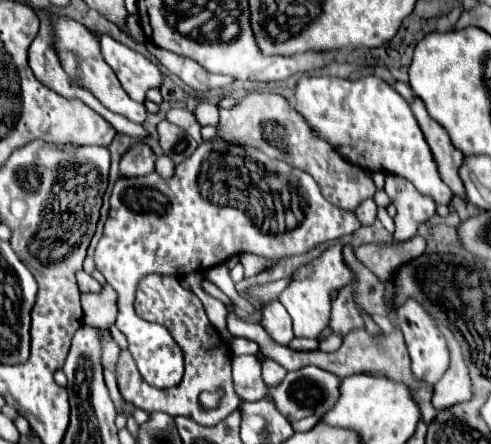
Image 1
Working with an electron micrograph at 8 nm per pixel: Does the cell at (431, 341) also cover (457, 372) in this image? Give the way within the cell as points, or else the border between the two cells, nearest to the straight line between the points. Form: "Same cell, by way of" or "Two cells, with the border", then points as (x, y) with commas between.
Two cells, with the border (434, 387), (443, 378), (443, 375), (445, 374), (445, 371), (448, 369), (450, 363), (450, 355), (446, 346), (446, 339), (443, 336), (443, 331)

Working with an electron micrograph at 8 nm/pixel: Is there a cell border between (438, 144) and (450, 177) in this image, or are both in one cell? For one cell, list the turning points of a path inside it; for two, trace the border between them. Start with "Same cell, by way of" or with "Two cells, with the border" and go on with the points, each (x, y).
Same cell, by way of (446, 161)

